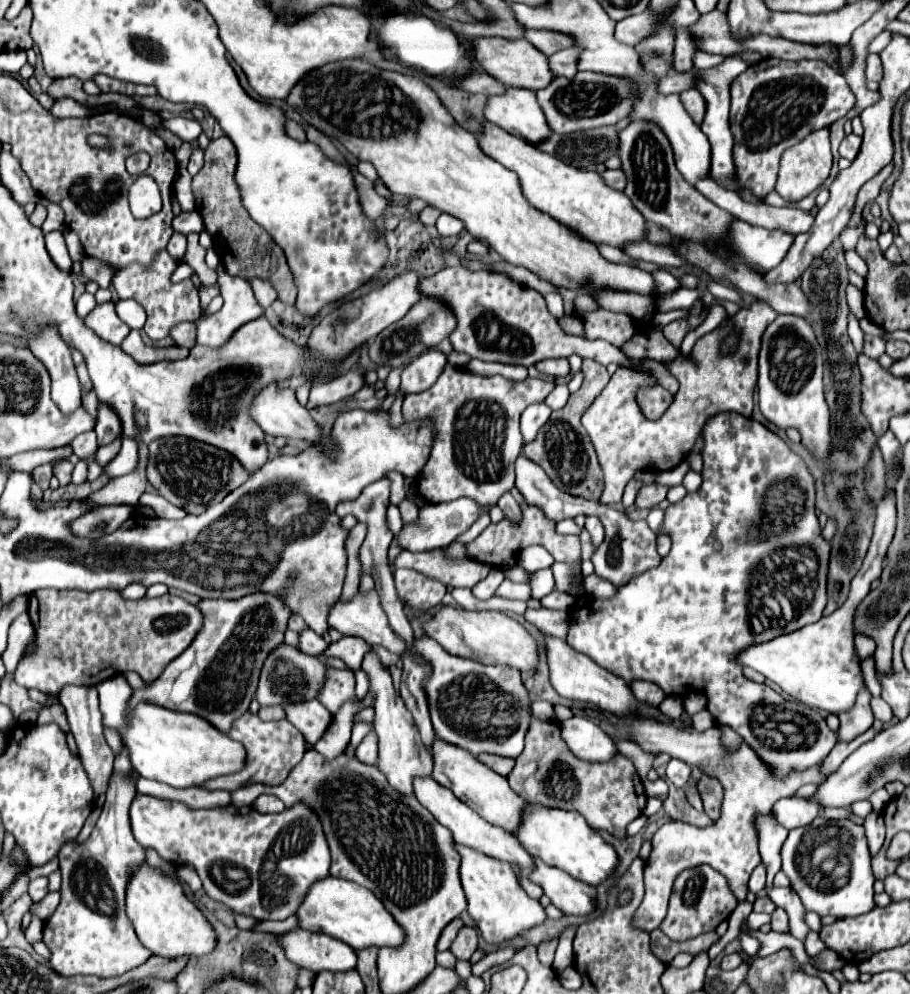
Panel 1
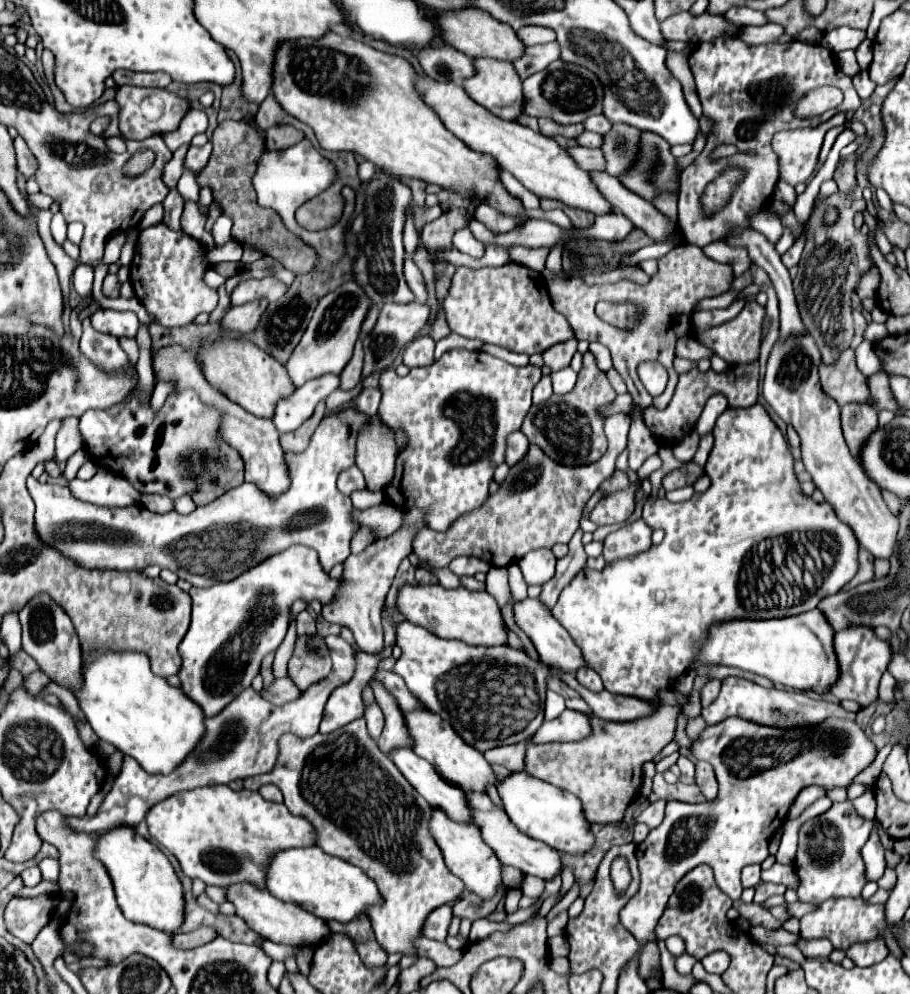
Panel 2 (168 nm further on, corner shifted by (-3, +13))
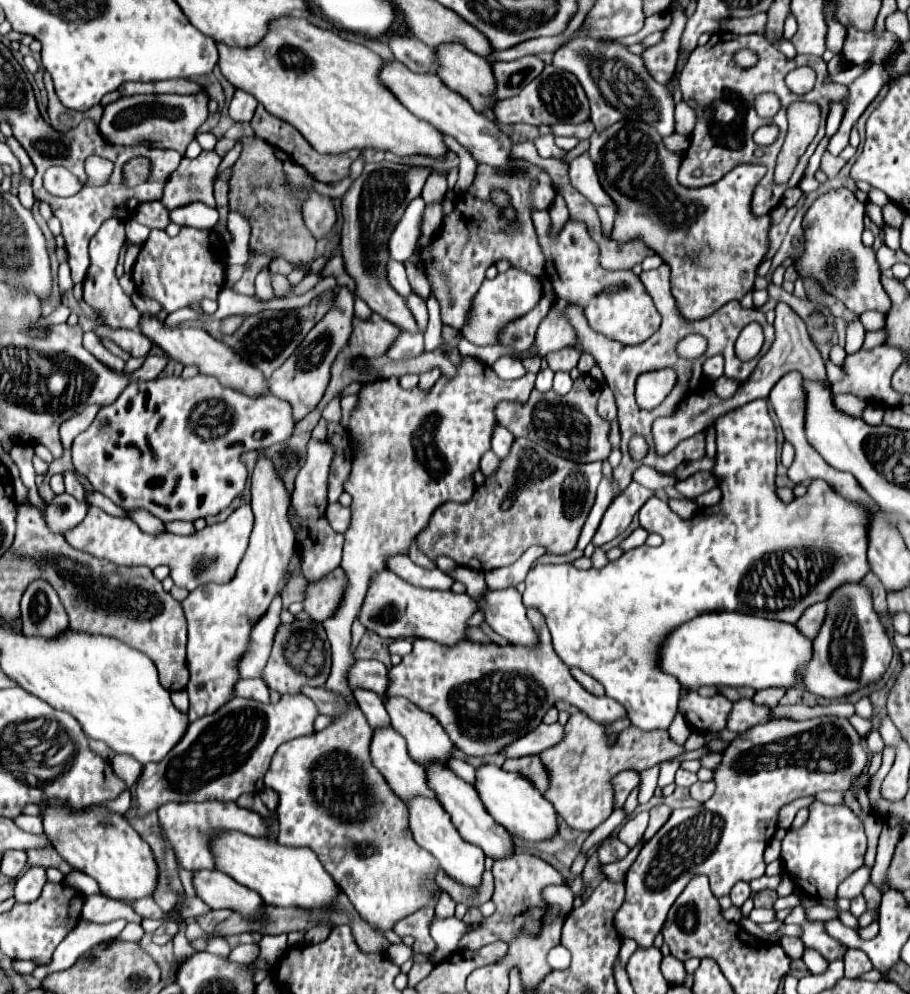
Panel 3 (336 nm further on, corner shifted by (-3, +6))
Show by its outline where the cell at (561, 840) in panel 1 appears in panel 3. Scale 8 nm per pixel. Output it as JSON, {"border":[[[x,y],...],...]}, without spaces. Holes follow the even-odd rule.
{"border":[[[493,763],[481,765],[475,769],[475,783],[473,787],[481,795],[481,803],[485,803],[485,811],[493,815],[497,823],[507,827],[511,835],[517,835],[525,841],[543,841],[557,835],[557,813],[553,805],[517,773],[507,773]]]}

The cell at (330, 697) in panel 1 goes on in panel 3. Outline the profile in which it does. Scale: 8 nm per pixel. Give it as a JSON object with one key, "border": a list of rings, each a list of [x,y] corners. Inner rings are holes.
{"border":[[[295,619],[293,623],[281,623],[277,627],[269,661],[261,679],[269,689],[283,693],[297,693],[301,687],[323,687],[331,671],[331,647],[325,635],[323,623],[311,619]]]}

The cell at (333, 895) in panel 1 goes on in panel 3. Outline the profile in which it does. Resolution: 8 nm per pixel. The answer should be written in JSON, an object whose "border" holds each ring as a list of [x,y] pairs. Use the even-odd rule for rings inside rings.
{"border":[[[223,829],[209,835],[209,847],[215,859],[215,869],[221,869],[221,873],[229,875],[239,885],[257,891],[265,903],[277,907],[323,909],[331,905],[339,893],[339,887],[323,869],[317,855],[305,847],[283,847],[273,839]]]}

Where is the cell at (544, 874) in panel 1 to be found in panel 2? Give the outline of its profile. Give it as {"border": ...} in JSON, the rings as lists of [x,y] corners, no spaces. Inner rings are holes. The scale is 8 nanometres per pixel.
{"border":[[[469,794],[469,808],[473,812],[473,818],[477,822],[477,826],[481,828],[483,840],[493,848],[493,852],[497,854],[497,858],[507,864],[507,866],[515,866],[519,868],[523,874],[533,874],[539,876],[543,880],[553,880],[563,872],[563,862],[561,862],[561,854],[549,846],[545,846],[545,842],[537,842],[525,834],[521,834],[513,822],[509,820],[509,816],[495,806],[487,794]]]}

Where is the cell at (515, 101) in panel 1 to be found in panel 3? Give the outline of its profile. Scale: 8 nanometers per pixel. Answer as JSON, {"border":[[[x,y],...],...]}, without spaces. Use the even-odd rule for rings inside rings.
{"border":[[[443,43],[441,47],[435,47],[435,55],[437,55],[437,75],[449,89],[463,95],[477,111],[481,111],[485,107],[491,109],[495,105],[495,101],[493,101],[495,79],[493,79],[491,65],[483,57],[471,53],[469,49],[461,47],[459,43],[455,43],[455,45]]]}

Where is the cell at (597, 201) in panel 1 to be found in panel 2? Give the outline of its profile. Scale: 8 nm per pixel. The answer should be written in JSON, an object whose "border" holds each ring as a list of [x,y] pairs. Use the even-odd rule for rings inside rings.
{"border":[[[419,78],[417,90],[457,138],[461,138],[469,148],[477,152],[491,154],[503,170],[511,172],[535,196],[559,200],[567,206],[581,208],[595,216],[615,212],[613,206],[607,204],[607,200],[601,196],[601,192],[597,192],[591,174],[577,168],[577,162],[567,154],[565,148],[557,144],[555,138],[543,136],[541,132],[535,132],[519,122],[507,122],[493,116],[455,82],[435,82],[431,78]]]}

